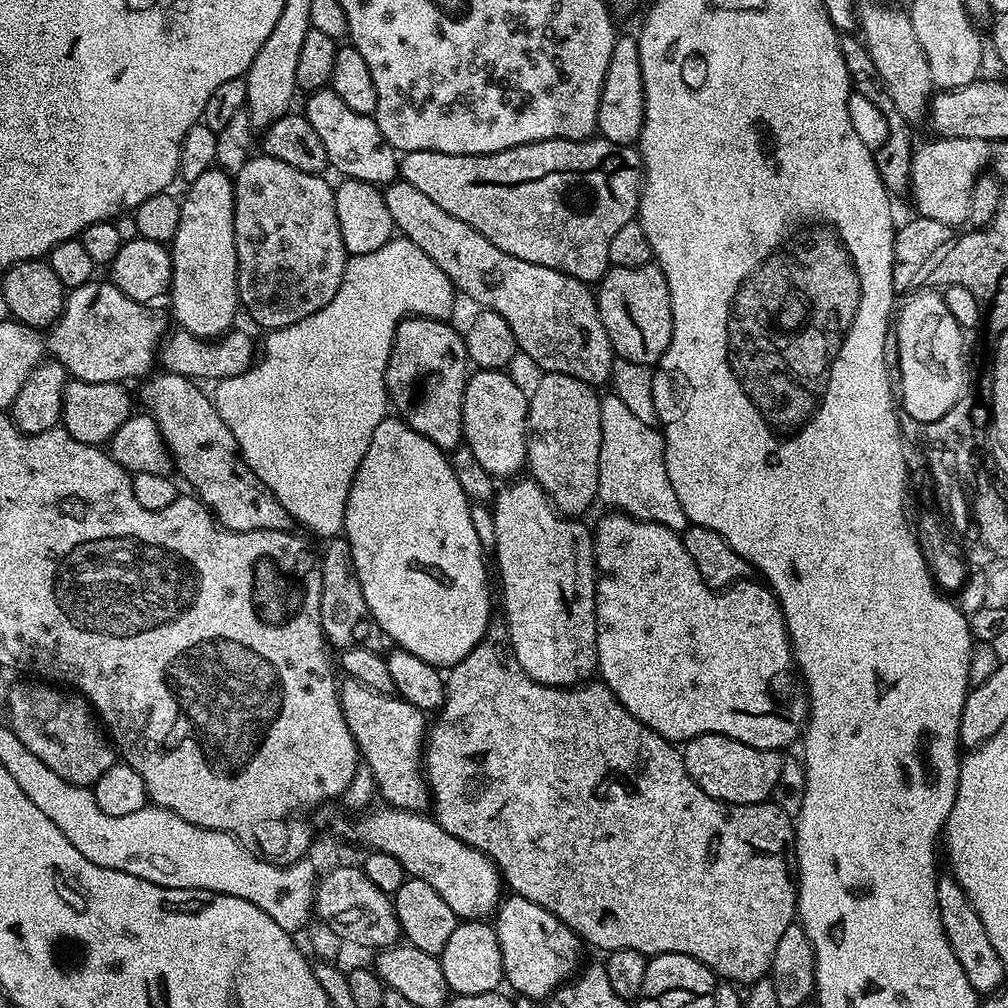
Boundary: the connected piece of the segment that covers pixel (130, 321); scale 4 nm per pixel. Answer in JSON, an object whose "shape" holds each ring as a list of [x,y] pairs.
{"shape":[[[93,278],[87,284],[71,289],[64,301],[64,313],[52,325],[48,336],[47,355],[57,360],[67,370],[69,377],[74,380],[86,382],[110,382],[119,384],[129,382],[135,376],[144,378],[153,371],[153,366],[158,360],[160,341],[166,335],[164,320],[146,304],[139,304],[137,300],[126,298],[118,286],[111,282],[99,284],[99,279]]]}

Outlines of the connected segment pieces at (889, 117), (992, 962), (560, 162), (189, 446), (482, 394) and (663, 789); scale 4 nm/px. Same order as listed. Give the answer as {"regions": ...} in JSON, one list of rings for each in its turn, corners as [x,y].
{"regions":[[[[856,34],[841,35],[840,49],[842,50],[842,58],[846,62],[846,70],[848,71],[850,84],[854,89],[855,95],[857,92],[858,95],[865,96],[884,115],[884,120],[888,123],[888,141],[881,146],[880,152],[878,148],[874,156],[878,174],[882,178],[882,182],[888,187],[889,193],[907,193],[912,182],[912,156],[914,153],[912,136],[908,133],[910,131],[909,122],[894,106],[890,94],[884,88],[882,78],[874,66],[874,58],[870,58],[868,48],[865,46],[863,39]]],[[[944,874],[936,881],[938,890],[938,910],[942,914],[942,930],[950,942],[950,950],[954,950],[954,958],[962,962],[962,970],[966,970],[966,978],[970,978],[970,986],[977,994],[995,994],[1000,985],[1005,983],[1006,966],[1002,958],[998,958],[998,950],[990,946],[990,938],[982,926],[982,918],[970,906],[970,898],[962,890],[962,886],[951,875]]],[[[589,138],[587,140],[543,140],[542,142],[530,142],[522,146],[514,146],[506,150],[498,150],[490,154],[478,154],[477,156],[455,156],[454,154],[442,154],[430,150],[414,150],[403,153],[398,160],[399,179],[405,180],[419,193],[426,194],[431,202],[446,210],[446,214],[453,215],[466,225],[478,230],[498,249],[506,254],[512,254],[515,258],[525,259],[526,262],[537,263],[538,266],[552,267],[554,270],[565,272],[576,279],[585,282],[599,282],[604,279],[605,272],[610,265],[610,241],[614,234],[622,230],[622,226],[633,223],[640,211],[640,194],[644,191],[644,159],[639,151],[630,144],[615,144],[603,138]]],[[[163,370],[149,375],[140,388],[140,400],[145,404],[147,411],[156,419],[158,430],[172,455],[175,471],[184,475],[191,491],[201,500],[209,512],[216,517],[217,524],[222,528],[229,528],[232,532],[249,532],[250,530],[278,530],[287,532],[293,527],[294,521],[286,506],[274,498],[274,494],[250,470],[248,463],[240,455],[240,448],[236,444],[234,434],[230,434],[230,426],[222,422],[218,414],[213,397],[203,392],[197,381],[179,376],[173,372]]],[[[486,368],[476,370],[469,375],[466,382],[466,390],[462,398],[462,422],[464,423],[463,443],[470,450],[474,450],[474,458],[478,458],[482,470],[486,470],[489,476],[515,477],[519,468],[525,467],[528,458],[528,397],[527,391],[523,392],[514,381],[508,377],[504,370]]],[[[489,623],[486,638],[476,645],[474,650],[470,650],[470,654],[466,654],[466,658],[462,658],[458,663],[451,665],[446,672],[446,687],[444,689],[444,702],[442,711],[439,713],[440,721],[436,724],[436,729],[431,729],[430,739],[426,744],[426,779],[430,789],[430,808],[434,813],[436,823],[442,826],[442,830],[446,830],[450,834],[454,834],[454,838],[458,838],[463,844],[470,844],[473,848],[477,848],[479,852],[484,852],[495,862],[496,867],[500,869],[500,875],[503,883],[508,884],[513,893],[522,898],[526,898],[530,902],[534,902],[538,906],[542,906],[546,910],[550,910],[550,914],[554,914],[566,926],[570,926],[576,931],[577,936],[585,945],[593,944],[596,948],[604,948],[605,953],[614,950],[638,950],[646,957],[661,956],[662,954],[686,954],[690,958],[694,958],[698,962],[702,962],[711,972],[715,972],[721,981],[731,982],[733,985],[751,986],[757,980],[763,980],[772,971],[772,959],[774,958],[774,950],[781,940],[782,934],[786,930],[786,926],[790,926],[797,919],[796,910],[796,885],[798,883],[798,873],[796,870],[796,829],[794,827],[793,817],[787,816],[784,811],[775,802],[765,802],[762,804],[727,804],[721,800],[710,798],[710,794],[706,794],[706,790],[702,790],[694,782],[694,778],[690,778],[690,774],[684,765],[684,757],[681,749],[675,743],[666,738],[662,738],[654,730],[650,730],[650,726],[646,726],[642,722],[638,722],[638,718],[634,718],[634,714],[630,714],[630,710],[626,710],[626,706],[622,706],[617,702],[616,696],[611,690],[604,685],[603,682],[584,682],[579,686],[571,688],[555,688],[554,686],[546,686],[534,682],[534,678],[530,678],[530,674],[526,674],[526,670],[522,670],[522,666],[518,666],[515,655],[510,651],[509,645],[505,643],[506,628],[503,623]]]]}

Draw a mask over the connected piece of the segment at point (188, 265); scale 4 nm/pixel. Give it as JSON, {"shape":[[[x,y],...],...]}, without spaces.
{"shape":[[[213,166],[194,178],[188,185],[188,193],[180,200],[178,234],[174,234],[172,254],[172,312],[183,331],[202,340],[214,340],[233,327],[236,308],[241,307],[240,294],[236,290],[236,243],[234,242],[234,202],[236,186],[233,177],[219,166]]]}

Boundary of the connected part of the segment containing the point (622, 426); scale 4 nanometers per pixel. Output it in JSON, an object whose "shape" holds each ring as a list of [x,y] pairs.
{"shape":[[[607,393],[600,399],[600,421],[602,422],[602,446],[599,447],[599,476],[597,497],[610,504],[609,507],[632,516],[638,520],[652,521],[664,525],[668,529],[682,532],[688,527],[688,519],[674,486],[670,483],[669,474],[666,473],[664,435],[657,427],[650,427],[646,422],[641,422],[622,403],[616,395]]]}

